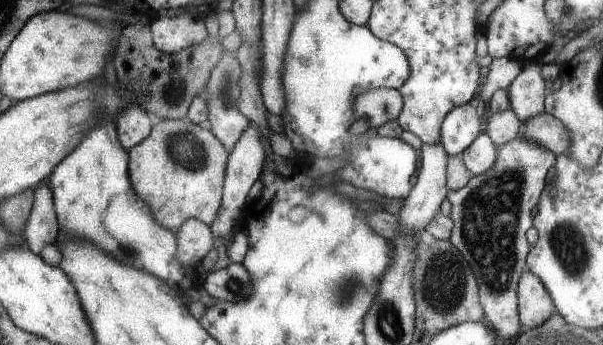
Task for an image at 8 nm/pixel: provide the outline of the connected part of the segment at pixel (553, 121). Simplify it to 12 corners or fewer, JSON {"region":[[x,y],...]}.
{"region":[[539,113],[520,125],[556,157],[571,147],[571,131],[553,114]]}

